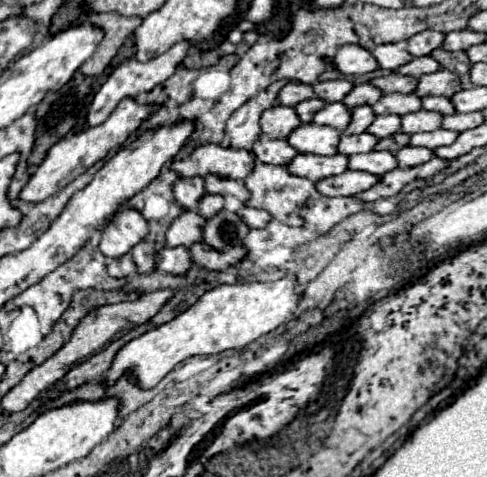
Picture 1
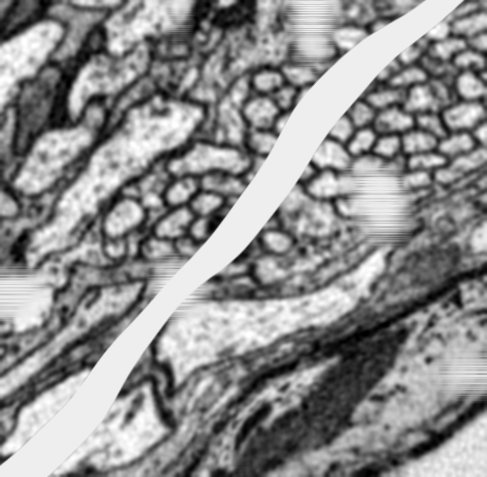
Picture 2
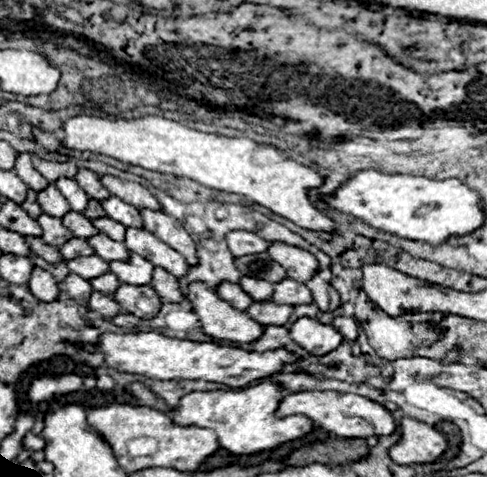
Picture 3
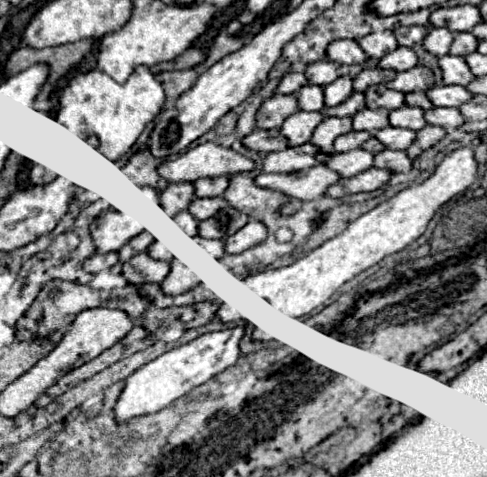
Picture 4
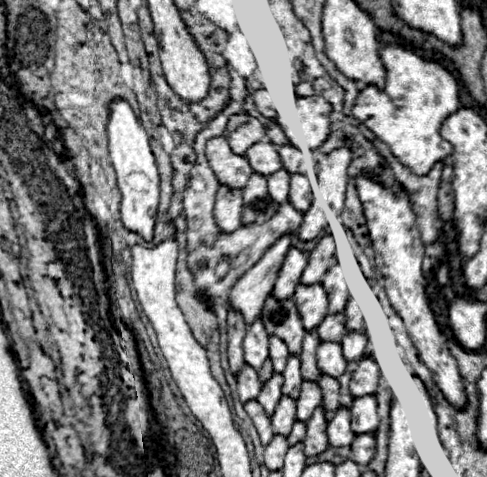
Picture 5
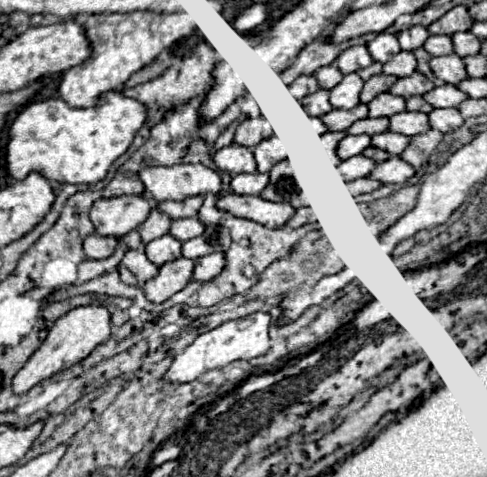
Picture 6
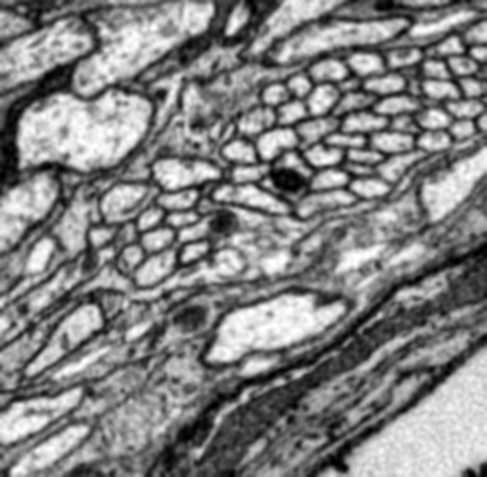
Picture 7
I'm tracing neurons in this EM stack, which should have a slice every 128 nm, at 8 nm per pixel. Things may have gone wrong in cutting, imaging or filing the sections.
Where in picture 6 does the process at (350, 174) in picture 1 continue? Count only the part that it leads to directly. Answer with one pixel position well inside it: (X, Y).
(250, 207)

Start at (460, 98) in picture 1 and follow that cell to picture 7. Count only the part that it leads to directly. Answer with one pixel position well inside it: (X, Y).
(432, 119)

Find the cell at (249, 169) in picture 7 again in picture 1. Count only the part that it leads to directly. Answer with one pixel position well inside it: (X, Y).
(315, 169)

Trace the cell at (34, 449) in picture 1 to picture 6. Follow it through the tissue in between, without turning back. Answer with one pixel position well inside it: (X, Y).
(239, 340)

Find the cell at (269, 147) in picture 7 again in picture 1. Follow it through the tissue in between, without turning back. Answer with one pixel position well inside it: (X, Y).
(308, 139)

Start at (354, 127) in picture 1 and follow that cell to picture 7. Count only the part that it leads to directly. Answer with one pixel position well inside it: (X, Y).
(291, 173)

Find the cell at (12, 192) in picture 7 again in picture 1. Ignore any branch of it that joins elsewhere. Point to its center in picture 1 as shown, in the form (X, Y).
(74, 154)

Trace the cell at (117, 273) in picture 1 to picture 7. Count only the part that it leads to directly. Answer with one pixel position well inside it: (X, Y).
(98, 237)

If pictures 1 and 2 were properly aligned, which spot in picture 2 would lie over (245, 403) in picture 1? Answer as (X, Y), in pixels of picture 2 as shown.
(249, 410)

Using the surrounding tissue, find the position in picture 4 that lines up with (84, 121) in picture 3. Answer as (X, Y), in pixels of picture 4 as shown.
(450, 190)

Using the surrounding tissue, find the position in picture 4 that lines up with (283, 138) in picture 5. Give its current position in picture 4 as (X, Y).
(139, 235)

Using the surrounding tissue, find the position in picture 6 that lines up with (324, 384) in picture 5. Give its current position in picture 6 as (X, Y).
(371, 91)

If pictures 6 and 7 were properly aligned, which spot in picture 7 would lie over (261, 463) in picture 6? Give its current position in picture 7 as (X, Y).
(273, 456)

